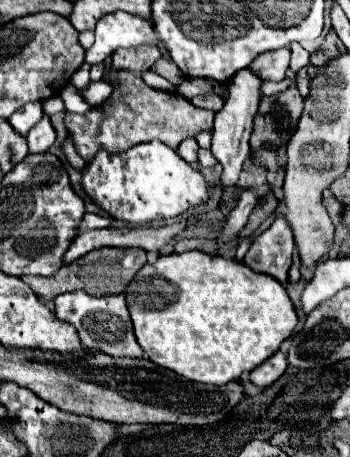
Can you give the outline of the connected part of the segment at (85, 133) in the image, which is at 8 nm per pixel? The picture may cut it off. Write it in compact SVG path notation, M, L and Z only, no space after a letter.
M154 45L118 49L112 55L112 69L120 69L118 75L110 77L112 83L118 83L114 93L102 105L94 107L88 115L66 113L64 117L66 129L70 131L74 147L84 161L92 161L94 155L102 149L108 153L122 153L134 145L152 139L160 139L170 149L178 149L178 145L188 137L196 137L202 131L212 133L216 115L214 111L198 109L180 93L158 91L142 81L140 73L151 69L160 57L160 50Z

